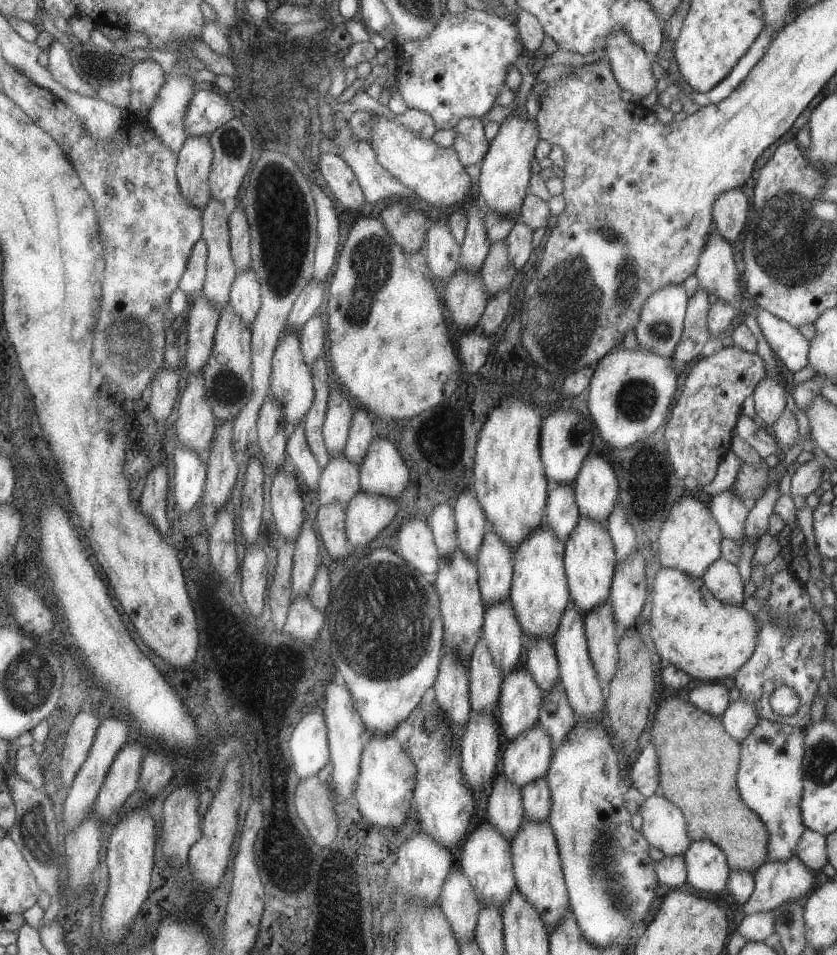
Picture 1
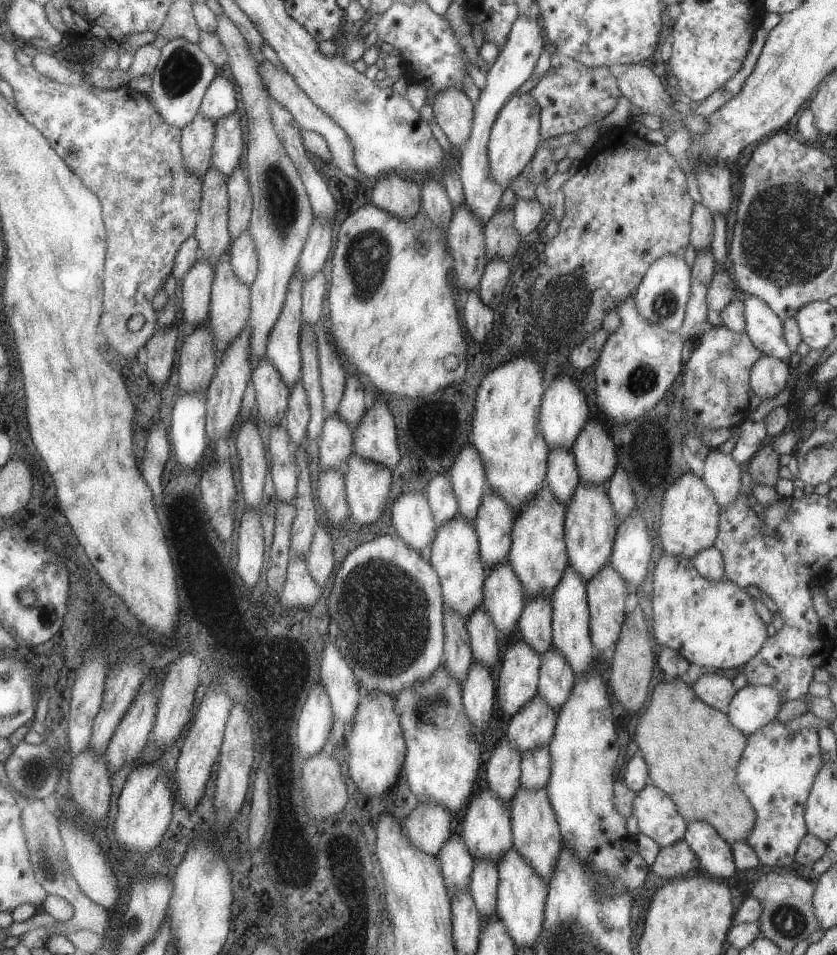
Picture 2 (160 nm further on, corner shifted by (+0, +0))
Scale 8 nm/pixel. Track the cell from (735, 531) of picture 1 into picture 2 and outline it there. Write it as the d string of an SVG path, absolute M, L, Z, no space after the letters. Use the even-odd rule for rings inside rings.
M715 447L708 450L708 453L703 458L702 465L702 479L708 486L708 489L713 495L714 501L720 506L720 510L728 507L732 503L732 500L737 496L740 491L740 475L743 472L743 468L739 466L731 454L722 452L719 447Z

